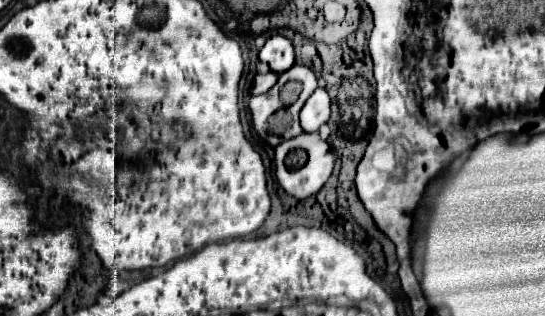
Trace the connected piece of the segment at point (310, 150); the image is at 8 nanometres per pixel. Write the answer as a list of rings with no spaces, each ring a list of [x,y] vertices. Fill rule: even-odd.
[[[300,133],[294,139],[288,139],[280,143],[274,149],[274,163],[276,163],[276,179],[280,187],[294,199],[306,199],[310,195],[316,195],[322,185],[328,181],[332,169],[334,169],[336,155],[332,147],[320,139],[318,133]]]

